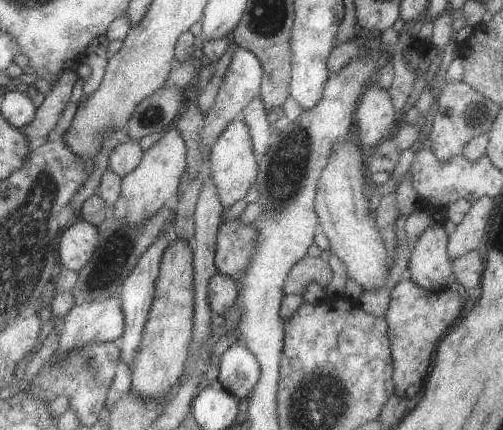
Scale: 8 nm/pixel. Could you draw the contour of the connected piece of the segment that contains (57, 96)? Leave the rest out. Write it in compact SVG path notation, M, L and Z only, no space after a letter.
M64 69L60 77L52 83L50 93L44 97L40 107L36 109L34 119L20 129L20 133L28 139L46 139L50 131L54 131L58 117L66 111L64 105L70 101L70 93L74 83L78 81L76 69Z

